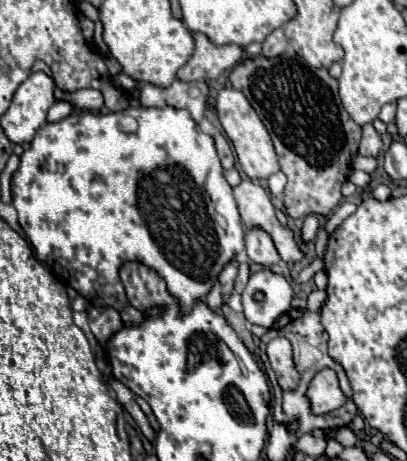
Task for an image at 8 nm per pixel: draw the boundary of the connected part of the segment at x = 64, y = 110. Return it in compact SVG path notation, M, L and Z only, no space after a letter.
M56 102L50 110L48 110L48 118L46 122L58 122L60 118L66 118L72 112L72 106L68 102Z

